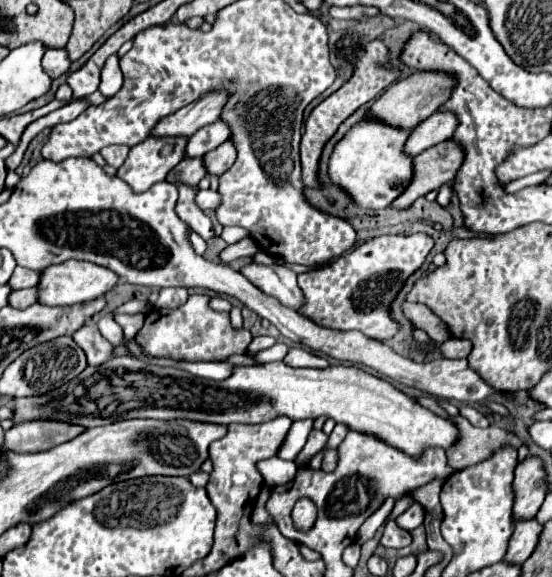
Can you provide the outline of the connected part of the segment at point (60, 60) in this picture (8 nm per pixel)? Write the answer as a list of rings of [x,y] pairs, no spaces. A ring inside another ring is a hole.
[[[46,49],[44,59],[42,59],[42,67],[44,67],[44,71],[46,71],[52,79],[60,77],[60,75],[66,73],[68,67],[70,67],[68,53],[66,53],[64,49]]]

